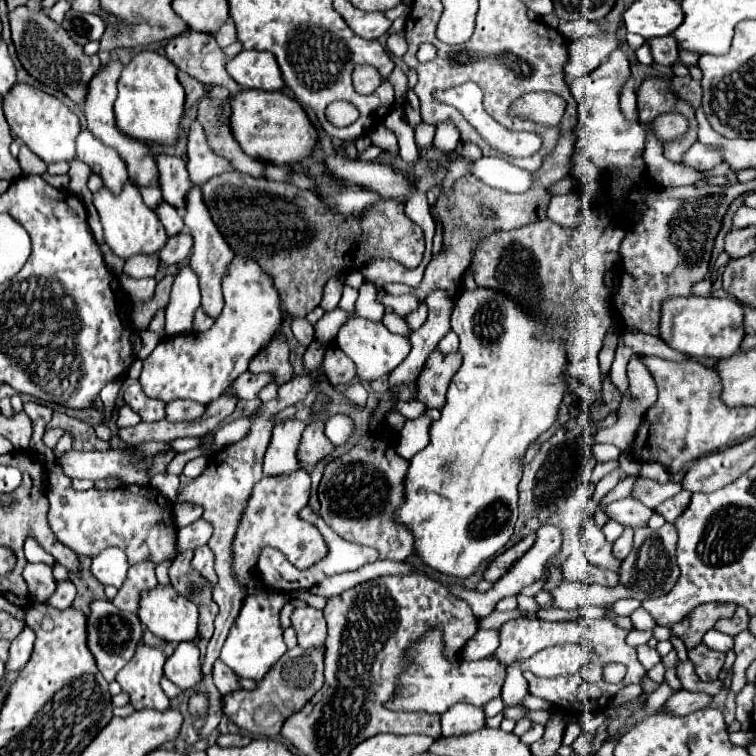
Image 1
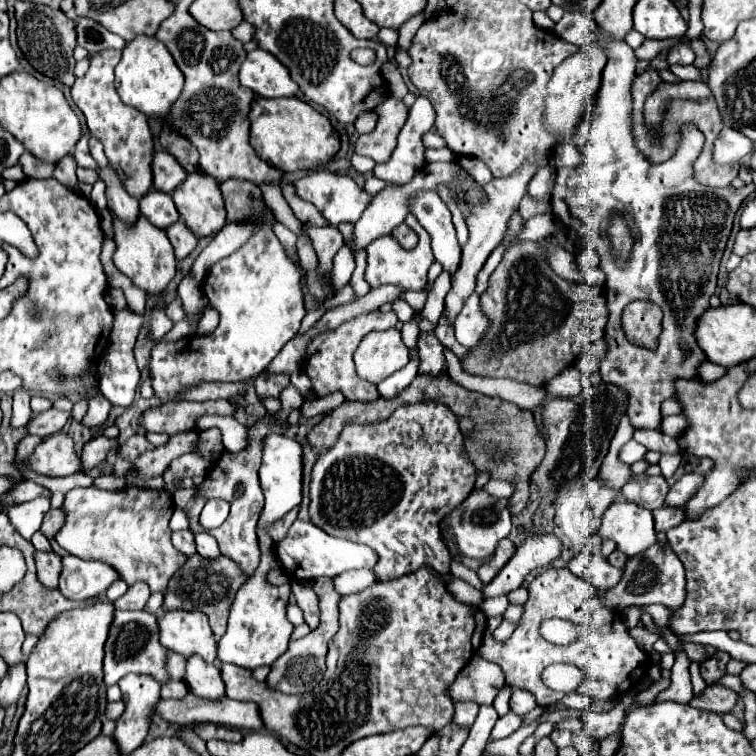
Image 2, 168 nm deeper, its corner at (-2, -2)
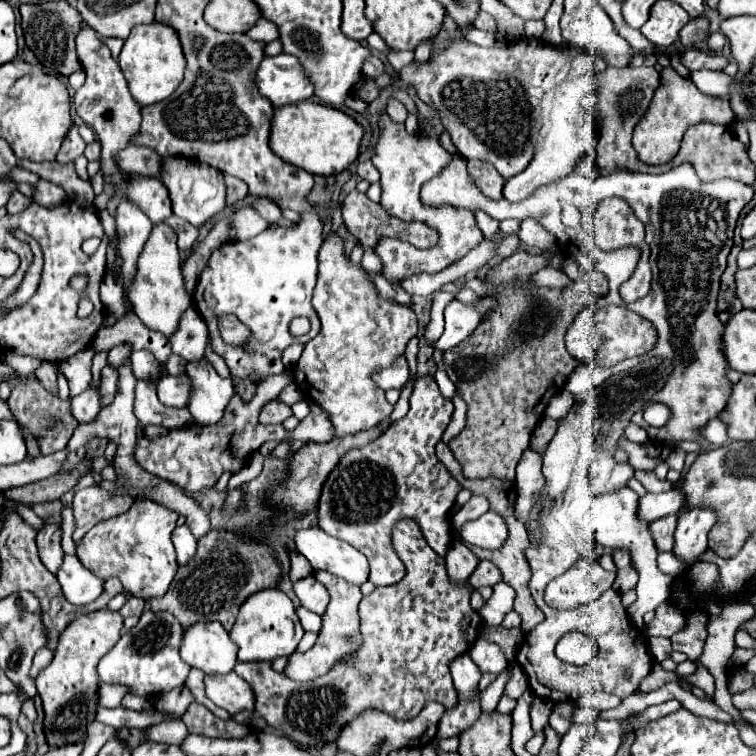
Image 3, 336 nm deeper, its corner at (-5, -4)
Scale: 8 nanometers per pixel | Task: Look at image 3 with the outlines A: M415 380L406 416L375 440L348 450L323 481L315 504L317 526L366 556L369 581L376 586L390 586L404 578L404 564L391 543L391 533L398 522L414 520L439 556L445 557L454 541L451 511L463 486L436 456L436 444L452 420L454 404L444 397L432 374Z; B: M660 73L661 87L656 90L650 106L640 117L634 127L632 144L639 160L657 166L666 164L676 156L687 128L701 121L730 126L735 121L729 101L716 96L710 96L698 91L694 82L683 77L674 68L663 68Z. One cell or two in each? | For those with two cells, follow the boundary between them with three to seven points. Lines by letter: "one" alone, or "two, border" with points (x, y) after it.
A: one
B: one

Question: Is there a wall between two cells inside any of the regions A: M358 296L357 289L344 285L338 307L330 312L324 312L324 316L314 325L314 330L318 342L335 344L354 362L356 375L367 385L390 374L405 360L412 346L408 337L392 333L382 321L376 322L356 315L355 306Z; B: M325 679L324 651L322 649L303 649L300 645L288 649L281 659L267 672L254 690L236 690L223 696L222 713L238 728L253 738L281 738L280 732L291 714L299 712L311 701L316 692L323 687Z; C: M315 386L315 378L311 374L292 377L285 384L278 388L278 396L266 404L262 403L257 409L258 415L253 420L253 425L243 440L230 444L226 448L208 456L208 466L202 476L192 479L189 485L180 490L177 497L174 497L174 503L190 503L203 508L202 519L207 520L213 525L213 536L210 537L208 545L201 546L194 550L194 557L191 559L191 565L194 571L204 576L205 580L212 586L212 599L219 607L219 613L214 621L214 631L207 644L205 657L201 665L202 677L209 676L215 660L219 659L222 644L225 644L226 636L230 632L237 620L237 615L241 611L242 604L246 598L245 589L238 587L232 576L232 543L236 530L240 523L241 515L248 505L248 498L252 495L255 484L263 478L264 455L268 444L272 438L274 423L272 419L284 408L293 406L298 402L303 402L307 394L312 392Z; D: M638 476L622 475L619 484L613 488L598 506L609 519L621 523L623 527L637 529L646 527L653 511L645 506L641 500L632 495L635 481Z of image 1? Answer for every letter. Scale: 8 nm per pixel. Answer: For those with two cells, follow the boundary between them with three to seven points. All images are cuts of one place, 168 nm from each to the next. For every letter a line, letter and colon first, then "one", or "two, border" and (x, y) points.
A: two, border (337, 307), (342, 309), (347, 316), (346, 320), (337, 330), (335, 343)
B: one
C: two, border (208, 544), (213, 554), (213, 567), (217, 577), (217, 583), (213, 589)
D: two, border (631, 495), (616, 498), (604, 510)

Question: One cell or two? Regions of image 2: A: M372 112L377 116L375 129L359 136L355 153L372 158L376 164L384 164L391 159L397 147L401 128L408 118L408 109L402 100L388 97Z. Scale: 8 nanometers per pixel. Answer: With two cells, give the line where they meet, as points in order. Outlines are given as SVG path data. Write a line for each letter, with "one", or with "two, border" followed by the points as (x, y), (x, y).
A: one

